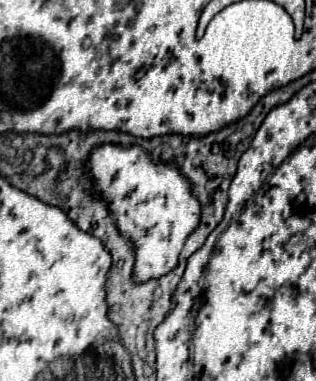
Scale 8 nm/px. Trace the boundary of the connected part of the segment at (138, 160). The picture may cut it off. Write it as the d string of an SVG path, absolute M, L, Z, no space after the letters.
M103 145L91 153L87 171L109 203L119 231L135 243L135 279L147 281L171 271L187 235L199 223L199 203L179 169L171 163L153 163L137 145Z

